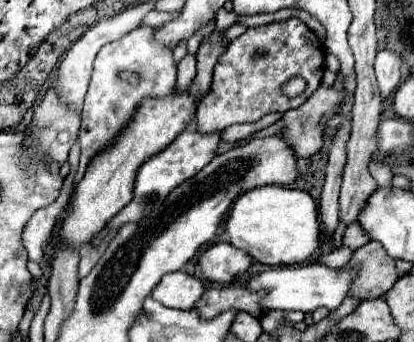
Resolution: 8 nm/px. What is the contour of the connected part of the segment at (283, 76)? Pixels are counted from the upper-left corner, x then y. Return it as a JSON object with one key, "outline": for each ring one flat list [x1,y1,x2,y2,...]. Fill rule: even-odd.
{"outline":[[287,19,287,21,275,21,269,25,261,25,247,29,241,37,231,41,225,49,225,53,219,57,219,63,215,65,215,77,209,95,198,104,196,112,197,131,199,133,217,133,223,131,229,125,235,123,251,123,259,121,267,113,285,113,290,109,301,107,319,87,321,75,323,75,323,63,325,63,325,49,319,37,299,19],[291,77,303,77,307,81,307,89,295,97,289,99,282,91,282,85]]}

